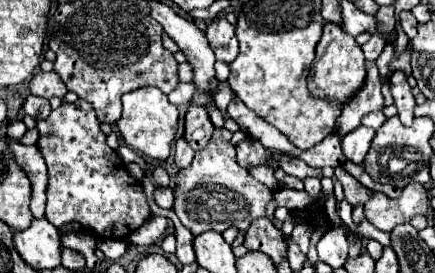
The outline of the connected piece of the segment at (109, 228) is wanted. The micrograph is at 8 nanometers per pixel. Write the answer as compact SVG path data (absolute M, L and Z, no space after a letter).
M63 103L47 119L37 121L37 147L49 169L45 217L55 227L79 221L103 239L121 239L151 217L141 183L129 175L119 153L113 151L99 129L91 103Z

